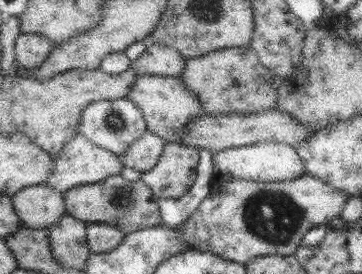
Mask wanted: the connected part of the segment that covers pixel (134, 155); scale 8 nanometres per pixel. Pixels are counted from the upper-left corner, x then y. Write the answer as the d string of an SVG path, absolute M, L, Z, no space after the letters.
M147 131L143 134L124 154L119 156L119 160L126 167L141 172L152 169L158 163L160 156L164 153L164 145L167 144L152 132Z

